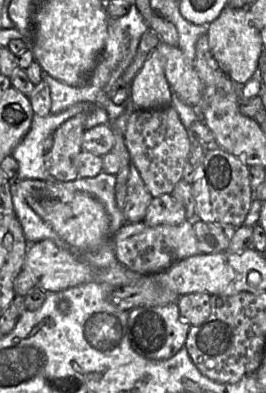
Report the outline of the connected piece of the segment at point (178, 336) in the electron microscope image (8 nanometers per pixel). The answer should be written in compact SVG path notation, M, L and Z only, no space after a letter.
M176 303L164 306L139 307L128 312L127 333L132 349L143 358L163 361L184 347L190 325L180 316Z

